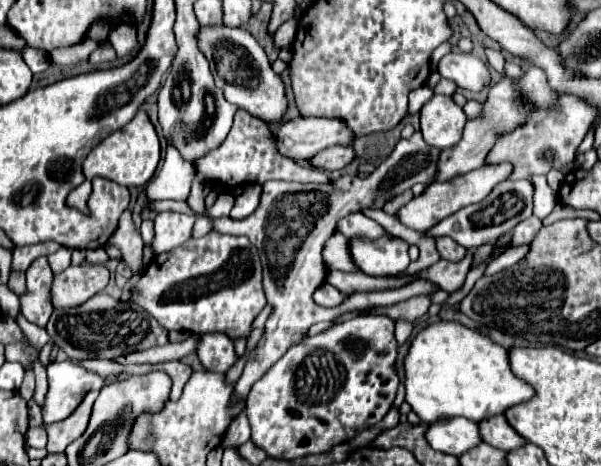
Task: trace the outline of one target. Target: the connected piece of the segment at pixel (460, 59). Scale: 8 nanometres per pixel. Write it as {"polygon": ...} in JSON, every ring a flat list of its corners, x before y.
{"polygon":[[470,53,444,55,438,63,438,73,468,91,482,91,490,83,488,67]]}

